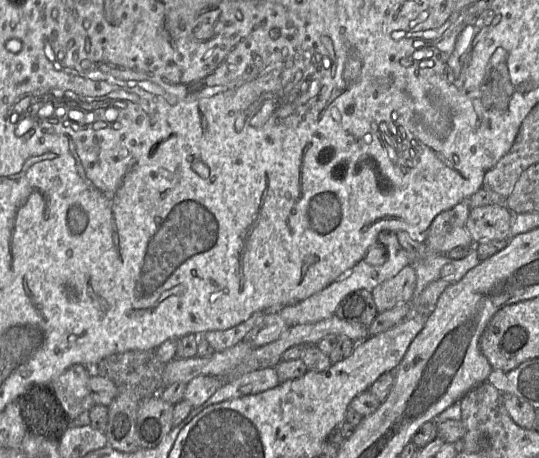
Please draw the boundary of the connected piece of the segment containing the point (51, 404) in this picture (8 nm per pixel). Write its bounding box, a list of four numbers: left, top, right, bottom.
[16,386,71,441]

